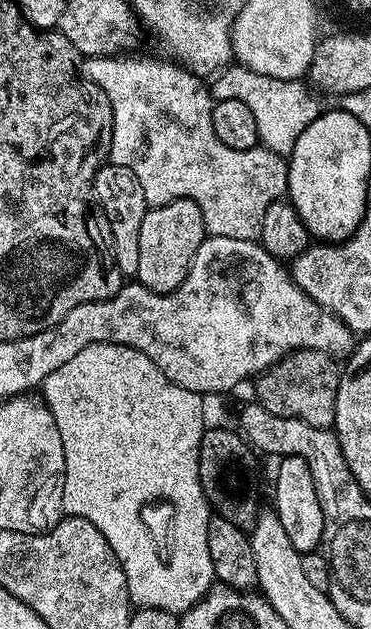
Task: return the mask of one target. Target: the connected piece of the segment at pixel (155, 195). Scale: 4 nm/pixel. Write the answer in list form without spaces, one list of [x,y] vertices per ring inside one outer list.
[[[118,55],[90,57],[85,74],[105,92],[113,108],[113,134],[108,160],[127,167],[143,187],[146,206],[166,205],[176,197],[191,199],[203,211],[205,232],[211,237],[254,240],[261,232],[263,215],[271,203],[282,200],[289,187],[289,162],[270,149],[258,147],[235,151],[215,135],[211,123],[214,100],[210,86],[200,76],[172,60],[152,61],[149,57]]]

